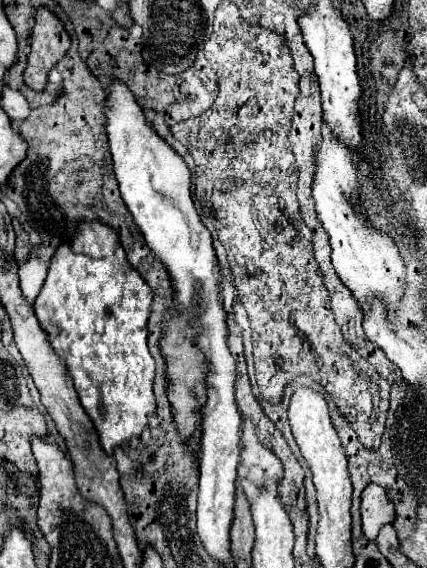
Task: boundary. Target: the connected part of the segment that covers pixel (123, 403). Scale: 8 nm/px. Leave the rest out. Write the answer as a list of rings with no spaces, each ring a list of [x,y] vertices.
[[[99,221],[79,223],[75,239],[71,243],[63,243],[55,251],[43,289],[35,299],[37,321],[47,333],[53,351],[63,359],[67,373],[75,383],[79,401],[91,417],[99,433],[101,447],[107,455],[113,455],[115,447],[125,447],[131,439],[139,439],[147,427],[149,415],[153,415],[157,409],[153,395],[155,359],[147,349],[147,321],[151,313],[151,301],[153,291],[127,263],[117,233]]]

